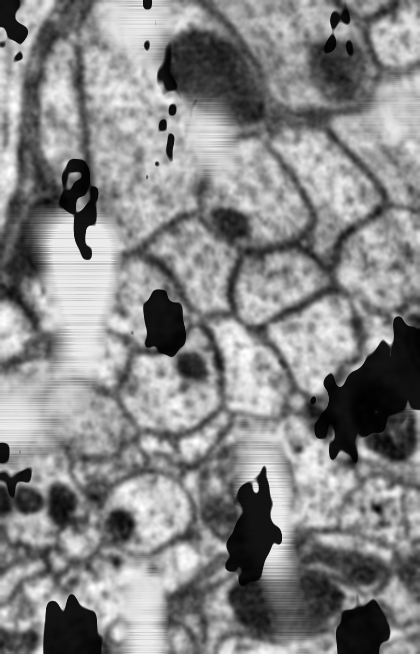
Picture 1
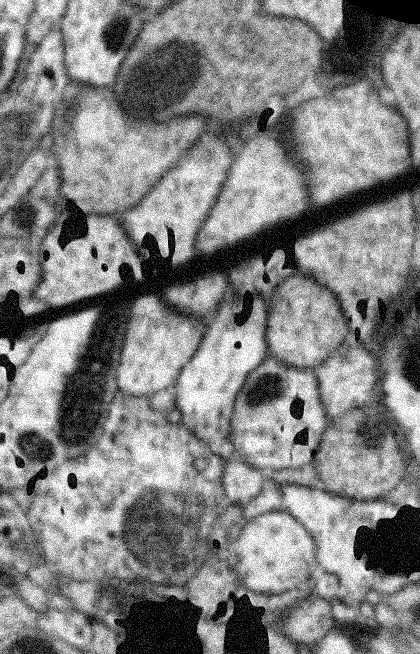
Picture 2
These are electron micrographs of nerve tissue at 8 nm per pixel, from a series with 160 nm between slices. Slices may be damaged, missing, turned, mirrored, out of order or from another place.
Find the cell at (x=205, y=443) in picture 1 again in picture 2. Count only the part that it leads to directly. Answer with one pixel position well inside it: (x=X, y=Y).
(x=240, y=483)

